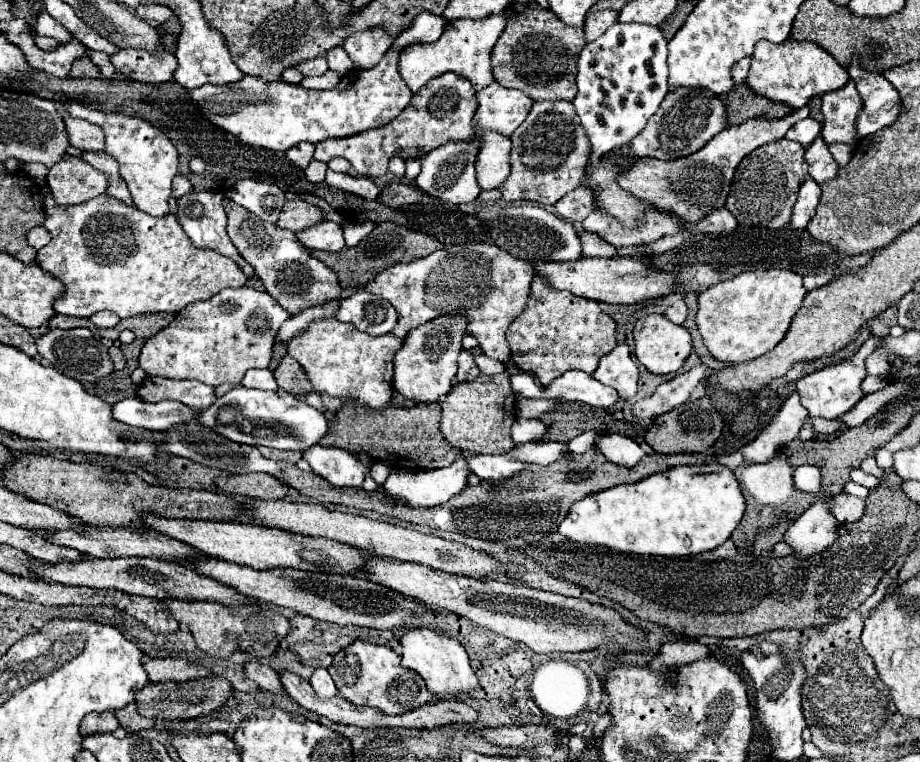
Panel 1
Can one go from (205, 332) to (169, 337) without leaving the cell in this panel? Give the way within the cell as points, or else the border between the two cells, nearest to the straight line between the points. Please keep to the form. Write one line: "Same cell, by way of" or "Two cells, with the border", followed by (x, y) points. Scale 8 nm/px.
Same cell, by way of (188, 335)

